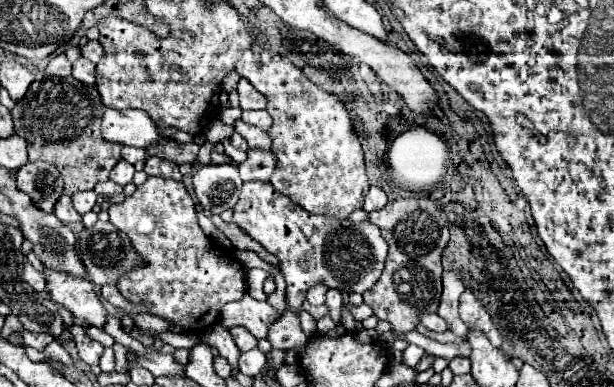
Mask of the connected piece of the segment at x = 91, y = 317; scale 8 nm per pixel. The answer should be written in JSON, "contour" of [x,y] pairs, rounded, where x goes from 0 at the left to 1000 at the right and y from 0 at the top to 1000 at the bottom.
{"contour":[[[75,698],[75,729],[75,749],[88,780],[111,796],[127,827],[169,848],[176,801],[169,796],[169,780],[156,760],[150,729],[137,718],[111,718],[111,708],[91,708],[88,698]]]}

